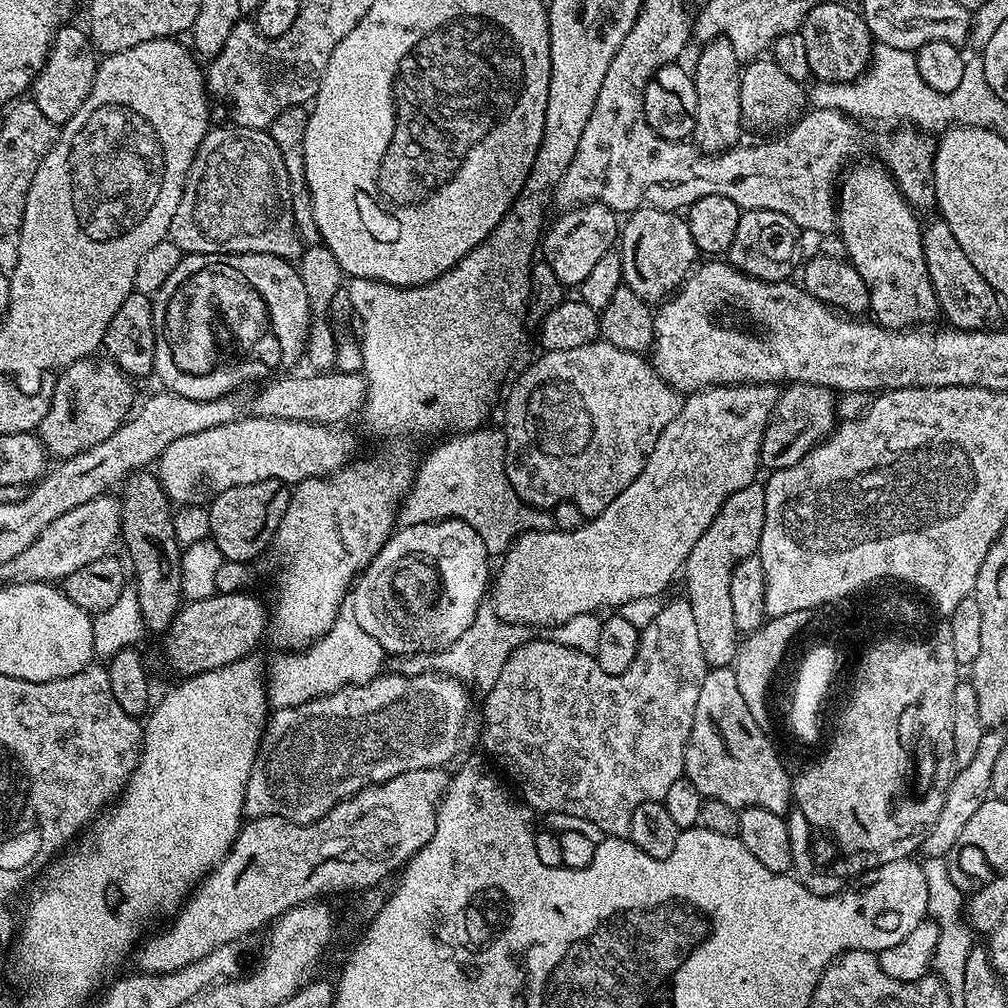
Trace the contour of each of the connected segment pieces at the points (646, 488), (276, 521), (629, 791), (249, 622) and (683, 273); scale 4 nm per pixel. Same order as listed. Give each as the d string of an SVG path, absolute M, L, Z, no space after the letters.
M718 384L691 393L681 403L678 418L674 418L674 422L662 430L658 442L654 442L642 474L638 474L602 514L569 532L522 532L516 537L503 553L501 560L504 561L497 572L495 569L490 584L490 606L497 618L521 626L552 626L580 612L599 613L603 604L612 608L608 610L619 610L626 602L659 597L659 592L675 576L677 579L690 550L694 550L694 542L706 534L706 526L714 522L722 502L726 502L734 490L742 490L742 486L750 486L757 479L756 471L762 468L762 434L777 395L775 384Z
M283 480L250 482L246 486L230 486L207 505L210 539L228 562L249 562L272 547L278 526L286 514L292 493Z
M686 598L672 600L657 611L655 618L640 633L640 645L634 662L617 676L606 674L602 666L598 666L595 655L579 652L565 644L554 642L550 638L544 640L525 639L520 647L512 652L512 657L502 666L502 674L487 689L484 700L484 748L500 763L499 771L518 789L525 804L537 813L574 814L578 818L590 818L597 824L608 838L627 837L630 830L630 814L642 806L642 802L663 802L670 785L684 776L684 755L690 738L690 730L694 726L694 706L698 706L698 693L702 691L702 682L706 678L709 666L706 658L702 658L702 646L698 642L698 630L694 627L694 610Z
M248 590L238 592L217 591L215 596L207 596L201 600L188 600L180 609L179 615L172 620L164 640L164 660L172 672L177 672L177 677L187 678L206 674L210 670L218 670L227 664L251 657L256 648L256 643L264 636L264 628L269 627L270 612L256 596L251 596Z
M645 206L636 209L625 220L628 221L625 224L623 221L618 232L618 255L624 271L624 284L646 301L663 301L688 279L698 260L687 219L676 212L667 212L665 208Z

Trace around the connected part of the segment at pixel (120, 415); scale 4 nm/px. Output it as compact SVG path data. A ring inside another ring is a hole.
M111 358L96 359L76 360L56 376L50 410L38 429L49 457L68 460L98 446L98 442L106 442L129 419L137 403L133 377L126 375Z

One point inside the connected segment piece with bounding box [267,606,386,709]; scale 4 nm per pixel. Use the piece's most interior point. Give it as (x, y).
(346, 655)

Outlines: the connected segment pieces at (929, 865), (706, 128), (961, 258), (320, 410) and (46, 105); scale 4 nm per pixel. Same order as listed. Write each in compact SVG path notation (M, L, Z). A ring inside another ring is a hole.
M924 856L919 861L922 878L926 878L928 887L928 916L939 925L938 946L934 946L934 958L931 971L946 986L953 1005L964 1003L964 987L966 986L966 958L970 958L970 950L974 946L974 933L968 927L962 915L966 903L965 893L950 882L948 860L943 856Z
M723 38L710 40L696 56L696 68L691 69L694 94L698 94L698 106L694 106L694 130L691 139L702 152L715 154L741 143L742 109L740 77L742 61L730 42Z
M933 219L933 224L925 223L922 231L922 246L926 258L926 270L930 274L930 282L934 286L936 300L940 304L940 312L953 328L964 332L982 332L989 326L996 326L1000 320L1002 301L996 292L974 270L970 258L962 251L962 246L954 242L954 234L950 234L950 226L945 220Z
M330 370L330 372L316 372L313 376L288 376L292 374L284 374L281 375L279 378L272 378L267 381L263 385L265 386L264 389L261 390L260 393L257 394L256 397L252 400L252 408L250 408L251 415L254 416L261 416L262 418L282 418L283 420L289 420L290 422L310 422L311 424L331 424L333 426L340 426L343 425L345 422L344 420L348 420L351 418L352 415L359 413L364 406L364 399L366 398L366 390L368 389L368 383L364 380L364 373L356 372L356 373L342 373L337 370Z
M71 22L65 23L54 34L46 62L36 76L30 89L30 99L36 103L38 110L50 118L50 122L62 126L82 110L82 102L90 98L94 86L98 53L92 45L92 38L83 27Z

